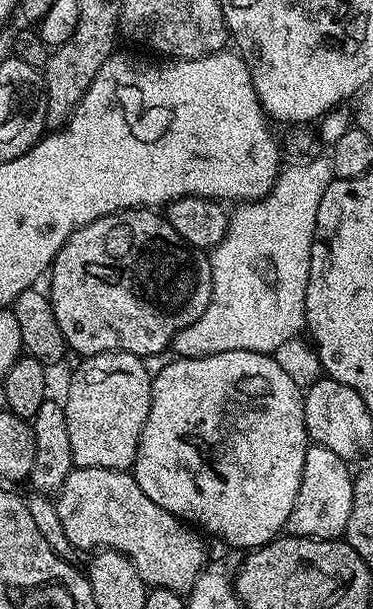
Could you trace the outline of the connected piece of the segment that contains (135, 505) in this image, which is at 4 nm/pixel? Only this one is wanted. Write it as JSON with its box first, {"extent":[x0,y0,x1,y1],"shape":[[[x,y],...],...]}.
{"extent":[54,466,209,593],"shape":[[[74,466],[69,477],[65,477],[65,485],[57,492],[54,504],[57,517],[61,517],[65,537],[69,537],[75,548],[80,552],[91,551],[90,553],[98,552],[100,549],[120,551],[125,557],[129,557],[129,561],[133,561],[137,573],[148,588],[164,587],[180,593],[190,592],[197,577],[209,562],[207,547],[203,544],[204,536],[173,513],[161,509],[157,501],[149,501],[141,485],[137,485],[134,474],[127,471]]]}

